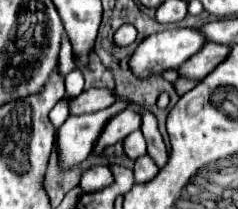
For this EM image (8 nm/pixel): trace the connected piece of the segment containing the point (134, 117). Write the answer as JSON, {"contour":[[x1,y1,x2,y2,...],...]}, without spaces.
{"contour":[[128,107,126,111,118,113,118,115,112,117,112,119,108,121,108,125,104,127,104,131,102,131,102,135,100,135,94,151,96,151,96,153,102,153,104,147,114,145,116,141,122,141,122,139,124,139,126,135,130,135,132,131,138,131,138,129,140,129,140,123,142,123,142,119,140,119,140,113,138,113,136,109,130,109,130,107]]}

